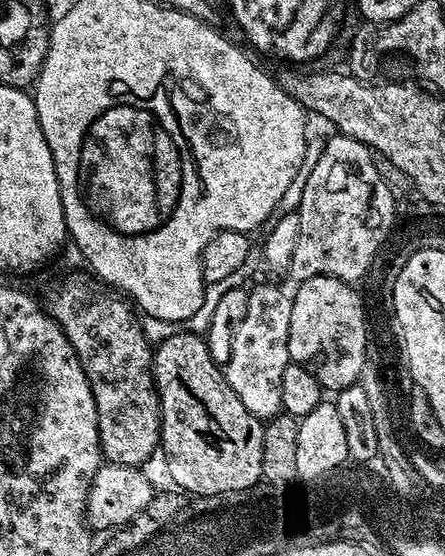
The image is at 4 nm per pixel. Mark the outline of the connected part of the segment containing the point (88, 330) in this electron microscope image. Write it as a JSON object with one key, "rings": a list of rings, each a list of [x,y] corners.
{"rings":[[[73,275],[70,279],[65,279],[58,285],[57,291],[50,293],[46,299],[43,299],[43,306],[48,311],[49,316],[60,323],[61,332],[67,337],[67,341],[71,345],[71,349],[79,357],[79,361],[83,365],[83,369],[87,373],[87,381],[91,385],[91,393],[95,397],[95,405],[97,406],[97,420],[99,421],[99,441],[101,442],[101,453],[106,460],[113,455],[139,455],[139,462],[142,465],[148,464],[155,452],[158,450],[161,442],[161,402],[157,396],[157,386],[153,384],[153,353],[154,348],[149,347],[149,339],[145,336],[145,331],[141,328],[141,323],[137,320],[138,312],[120,294],[109,293],[113,295],[89,295],[89,283],[81,275]]]}

